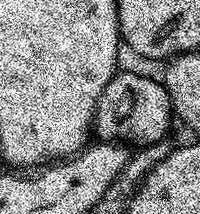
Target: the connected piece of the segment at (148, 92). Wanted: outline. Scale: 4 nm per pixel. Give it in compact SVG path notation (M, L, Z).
M120 70L108 83L106 90L102 90L102 98L98 98L92 132L100 142L127 142L132 146L143 146L165 139L171 124L174 124L172 103L163 83L159 79L151 80L140 72Z

